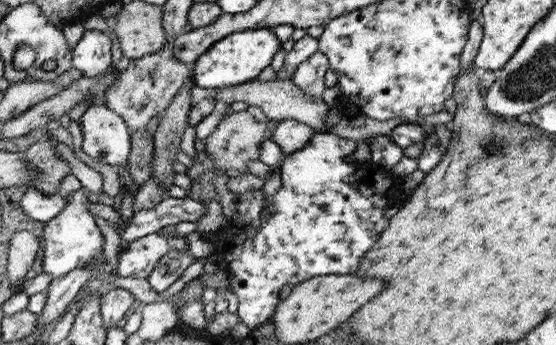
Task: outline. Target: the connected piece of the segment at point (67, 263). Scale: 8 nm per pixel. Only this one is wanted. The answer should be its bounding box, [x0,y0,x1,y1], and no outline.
[40,189,159,304]

